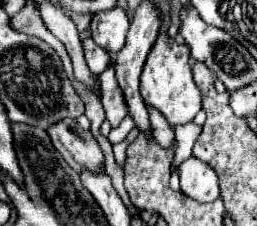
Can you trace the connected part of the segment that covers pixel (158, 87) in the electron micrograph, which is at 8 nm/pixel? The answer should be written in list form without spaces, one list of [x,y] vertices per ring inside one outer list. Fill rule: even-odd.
[[[160,33],[154,47],[148,53],[148,59],[144,63],[144,71],[140,77],[140,91],[144,101],[156,107],[166,117],[170,127],[190,123],[194,115],[202,109],[202,97],[192,79],[192,69],[188,61],[190,61],[190,49],[184,43],[178,43],[176,39]]]

